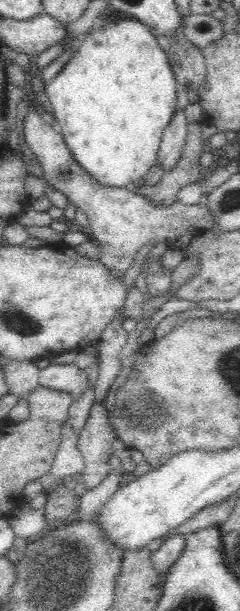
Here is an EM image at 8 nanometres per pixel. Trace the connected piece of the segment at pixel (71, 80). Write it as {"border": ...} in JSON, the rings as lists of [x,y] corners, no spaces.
{"border":[[[136,18],[134,20],[118,20],[114,24],[98,24],[98,30],[86,34],[78,44],[76,44],[76,54],[74,58],[64,66],[62,72],[58,72],[58,76],[46,84],[46,96],[48,102],[52,106],[52,118],[56,120],[56,128],[62,132],[66,146],[70,148],[72,158],[80,164],[80,168],[98,184],[106,186],[106,188],[138,188],[140,184],[144,184],[146,174],[150,172],[150,168],[158,162],[158,152],[162,146],[162,138],[164,138],[164,128],[168,126],[168,122],[172,120],[174,112],[176,112],[176,90],[180,88],[180,80],[174,78],[172,68],[168,64],[168,56],[166,52],[160,48],[160,44],[154,40],[154,36],[150,34],[150,28],[146,28],[144,24],[140,24]]]}

